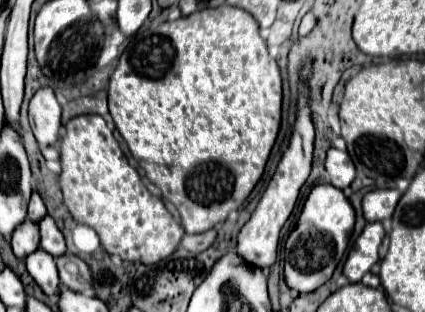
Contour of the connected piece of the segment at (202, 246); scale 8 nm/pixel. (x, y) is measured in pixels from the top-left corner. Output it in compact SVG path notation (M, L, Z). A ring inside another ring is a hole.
M209 229L209 231L205 231L205 233L185 235L183 241L181 241L181 245L183 245L185 249L189 249L189 251L201 253L201 251L205 251L207 247L211 247L211 243L215 241L215 237L217 237L217 229Z

